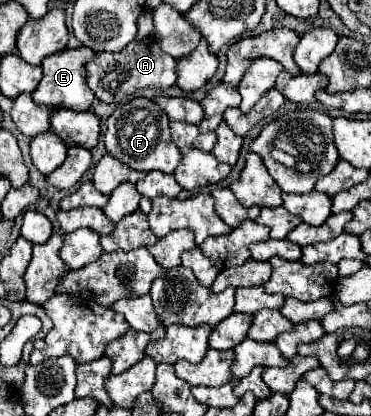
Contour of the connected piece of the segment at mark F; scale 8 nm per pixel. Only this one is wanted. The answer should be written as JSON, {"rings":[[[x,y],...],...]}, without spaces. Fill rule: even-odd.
{"rings":[[[133,98],[127,104],[119,106],[107,118],[107,132],[103,140],[111,156],[139,172],[159,170],[163,174],[173,174],[183,160],[181,150],[171,142],[167,114],[153,100],[147,98]]]}

